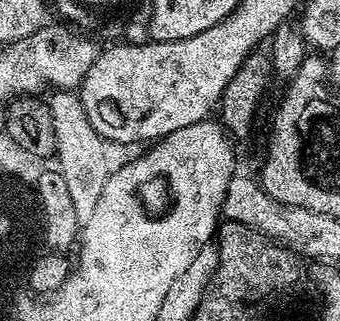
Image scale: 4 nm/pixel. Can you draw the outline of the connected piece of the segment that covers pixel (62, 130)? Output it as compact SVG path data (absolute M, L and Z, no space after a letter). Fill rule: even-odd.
M53 90L48 93L47 103L51 112L51 123L55 126L56 171L60 172L63 182L67 182L67 194L71 194L71 206L77 216L78 225L84 226L99 202L99 194L107 184L111 171L107 142L93 129L87 118L80 95L69 90Z

